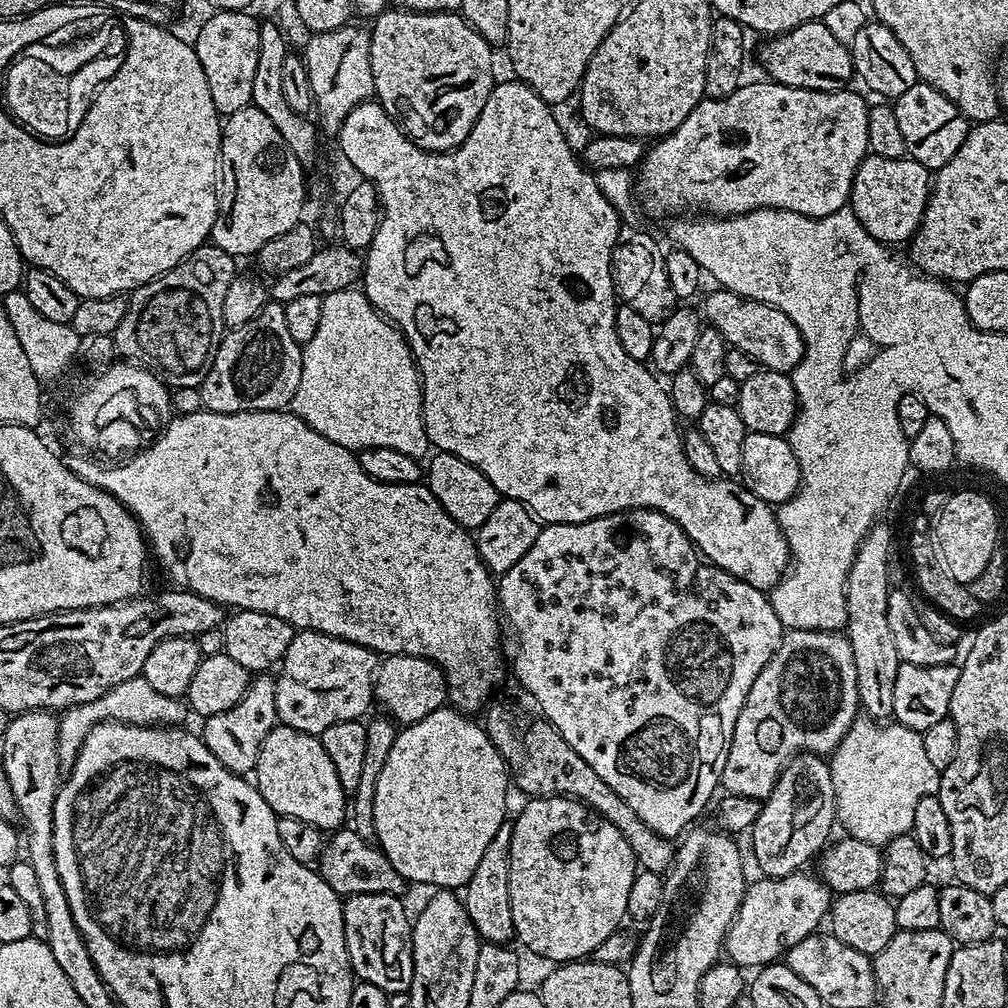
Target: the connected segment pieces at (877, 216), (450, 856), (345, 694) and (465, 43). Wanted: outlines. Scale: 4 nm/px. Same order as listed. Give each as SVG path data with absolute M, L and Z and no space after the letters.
M867 155L854 174L854 186L850 207L852 212L866 226L872 239L886 245L897 246L911 241L920 229L924 211L928 205L930 191L930 169L922 162L911 158L882 158Z
M445 706L426 714L413 724L403 725L396 733L394 746L390 746L390 754L386 758L386 766L382 766L382 774L378 774L378 782L374 786L374 830L376 831L375 843L390 858L390 866L402 874L405 882L412 880L416 884L433 884L436 890L460 890L470 882L478 861L486 846L494 839L494 834L506 823L504 816L508 812L508 784L510 788L510 769L504 755L500 753L492 737L489 736L487 727L483 723L475 724L471 715L465 714L451 706Z
M300 630L295 633L286 650L282 663L275 677L276 718L287 728L318 734L326 730L326 726L334 726L334 722L359 720L368 707L373 707L374 697L372 684L376 681L377 653L366 646L358 646L349 640L343 640L330 634L322 634L311 630Z
M389 7L381 12L373 19L370 25L370 70L373 72L373 86L375 88L375 99L384 108L384 113L391 120L394 120L407 134L410 139L418 145L419 148L425 148L428 152L450 152L462 142L466 142L466 138L470 134L470 130L474 130L474 122L478 122L478 118L482 114L482 106L486 106L486 98L490 98L494 77L492 77L492 52L493 45L486 42L486 38L482 38L482 34L478 34L478 30L474 30L466 21L459 11L455 12L408 12L405 8Z

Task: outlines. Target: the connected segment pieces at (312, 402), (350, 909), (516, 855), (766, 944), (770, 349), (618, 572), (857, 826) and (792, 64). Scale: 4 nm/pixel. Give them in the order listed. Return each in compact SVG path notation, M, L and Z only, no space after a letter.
M356 286L343 288L337 292L329 292L327 296L323 297L322 318L318 321L318 331L314 334L314 338L310 338L310 342L303 345L302 348L302 378L298 378L298 390L292 399L290 411L298 418L302 418L302 422L306 422L311 428L318 430L318 434L330 438L330 442L338 442L338 446L349 448L349 450L357 454L363 452L366 448L385 448L386 450L398 450L402 454L410 454L410 458L423 461L430 452L428 435L424 425L424 390L420 372L416 368L410 346L406 342L406 338L401 334L400 329L388 317L382 315L369 302L363 291Z
M385 892L374 894L354 894L344 900L344 937L346 950L352 963L352 974L357 981L378 986L389 994L408 992L412 986L414 974L414 958L412 957L412 920L410 912L404 909L405 901L399 896L391 896Z
M537 796L527 801L528 805L511 821L512 838L510 840L510 910L514 914L515 939L521 940L530 951L544 960L552 962L571 962L591 957L610 934L614 934L625 923L628 915L626 898L630 898L630 886L634 882L638 865L636 856L630 850L630 842L622 838L622 830L618 826L610 826L606 818L602 818L592 809L587 808L580 800L571 800L568 796Z
M807 871L792 872L788 876L779 878L759 878L747 885L744 889L744 898L740 903L740 909L735 920L728 928L724 939L724 952L731 963L736 964L742 970L759 970L766 964L777 963L790 949L798 946L807 936L813 935L820 923L825 923L829 915L834 893L819 875L807 876Z
M727 290L715 291L705 298L702 316L718 330L718 334L722 334L725 344L754 358L761 369L792 373L804 357L804 339L798 326L794 326L794 322L790 322L782 310L766 302L750 300Z
M629 508L626 512L615 512L609 516L599 516L581 524L544 524L540 529L538 538L534 538L534 546L530 546L530 550L526 550L526 554L522 554L522 558L518 558L518 562L514 562L514 566L510 566L510 570L506 570L499 577L498 612L502 617L503 623L506 625L507 635L509 632L512 635L513 642L516 643L516 653L512 656L514 672L520 678L521 686L536 699L536 704L540 707L539 715L547 720L549 724L555 726L558 734L562 734L562 738L577 754L582 758L586 758L586 762L590 762L592 769L598 773L598 778L602 778L602 782L606 782L606 786L610 786L610 790L614 790L614 794L618 794L618 798L622 798L622 802L628 803L638 814L638 818L642 822L646 822L646 826L650 826L650 830L654 830L660 836L667 836L669 838L679 837L689 825L696 822L691 822L691 820L698 819L700 811L708 803L710 803L709 805L713 803L712 795L715 794L716 788L718 792L718 789L721 787L720 775L726 766L726 754L732 745L732 735L736 729L738 714L746 702L746 694L750 694L750 686L754 686L754 678L758 678L758 674L762 674L766 662L770 662L770 658L776 653L784 637L786 625L778 622L778 614L774 614L772 600L761 589L750 586L738 578L734 578L730 573L722 571L721 568L717 568L714 564L709 564L697 552L696 545L693 544L690 537L678 526L678 522L666 518L666 514L655 512L649 508Z
M857 718L846 738L842 738L835 752L831 753L830 767L839 827L844 827L843 831L847 835L877 846L887 846L894 838L911 833L918 802L927 796L937 795L940 790L941 769L935 768L930 758L926 758L926 746L922 746L921 733L895 722Z
M811 20L794 30L782 32L763 41L760 60L764 63L763 75L767 79L795 88L809 88L819 92L839 92L848 79L853 79L852 53L849 45L838 42L820 20Z

